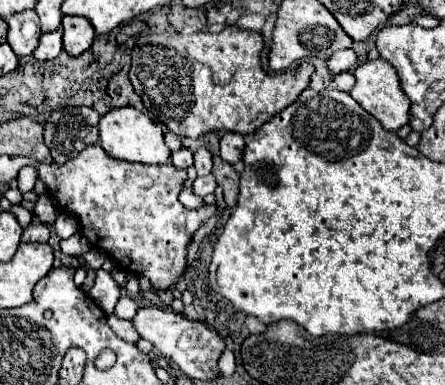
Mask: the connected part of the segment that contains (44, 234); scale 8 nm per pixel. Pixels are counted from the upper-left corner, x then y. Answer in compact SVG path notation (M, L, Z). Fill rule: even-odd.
M35 220L31 222L25 232L23 232L23 238L21 242L47 242L49 240L49 226L45 226L43 222Z

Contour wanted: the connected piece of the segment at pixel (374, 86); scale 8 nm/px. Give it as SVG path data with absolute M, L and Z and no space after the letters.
M377 58L373 62L365 62L361 64L357 70L355 70L355 86L351 88L351 96L353 100L363 108L367 110L373 118L377 118L381 122L381 126L389 132L397 132L401 126L407 124L409 120L409 98L405 96L405 92L401 90L401 84L399 84L399 78L397 78L397 72L395 68L383 60L383 58Z

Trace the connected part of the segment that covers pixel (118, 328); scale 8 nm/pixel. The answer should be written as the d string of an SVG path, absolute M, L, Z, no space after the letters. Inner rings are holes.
M111 314L111 316L107 316L109 320L109 326L111 326L111 330L119 336L119 338L123 338L123 340L127 340L127 342L137 342L139 340L139 334L137 334L137 330L133 328L133 322L131 320L123 320L123 318L117 318L115 314Z

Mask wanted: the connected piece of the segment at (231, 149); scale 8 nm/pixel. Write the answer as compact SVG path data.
M235 132L223 134L223 138L221 138L221 158L225 162L229 162L229 164L239 162L243 148L245 148L245 140L243 140L241 134L235 134Z

